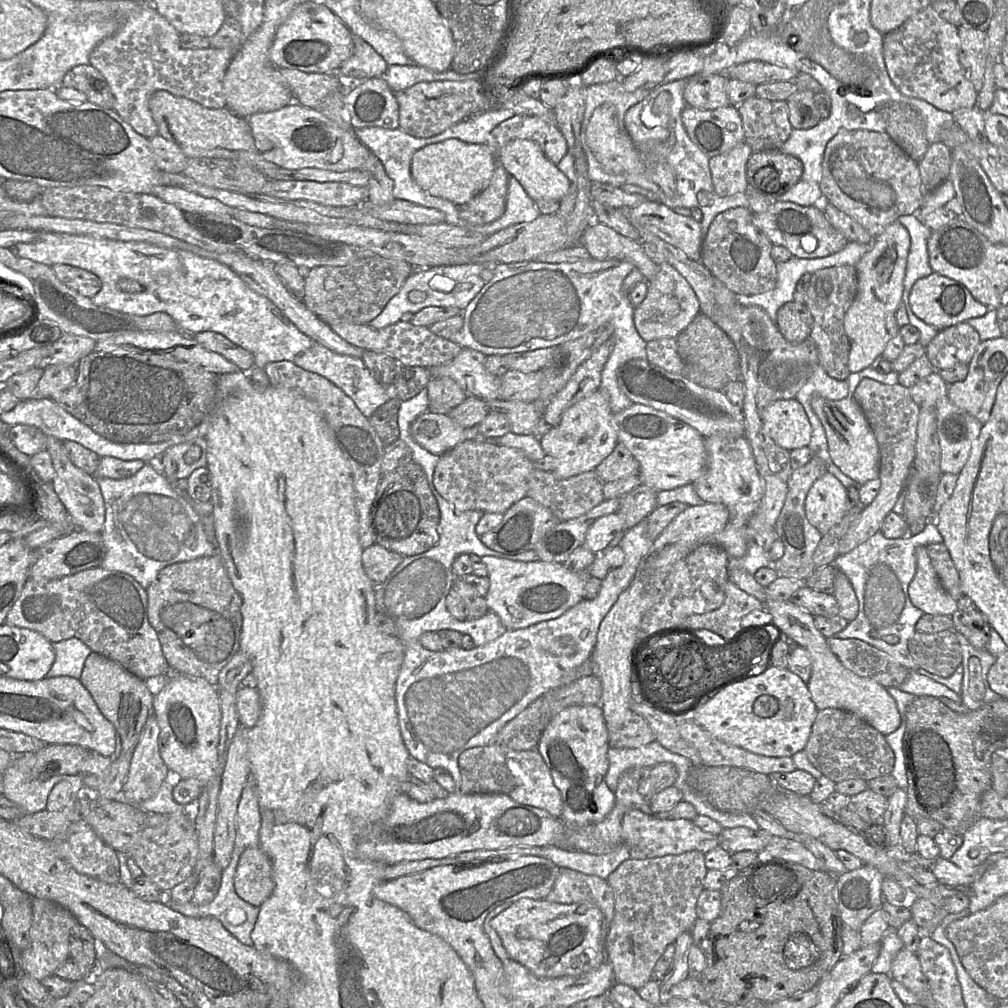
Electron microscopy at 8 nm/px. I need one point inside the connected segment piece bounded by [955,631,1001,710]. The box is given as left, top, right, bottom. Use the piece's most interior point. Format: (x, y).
(976, 691)

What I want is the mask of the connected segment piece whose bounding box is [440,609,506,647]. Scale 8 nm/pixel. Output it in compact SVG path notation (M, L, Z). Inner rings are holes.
M445 609L444 616L446 620L442 620L440 625L452 627L454 629L449 630L471 636L476 647L496 640L506 631L499 617L490 610L481 618L475 620L457 620L449 613L448 609Z

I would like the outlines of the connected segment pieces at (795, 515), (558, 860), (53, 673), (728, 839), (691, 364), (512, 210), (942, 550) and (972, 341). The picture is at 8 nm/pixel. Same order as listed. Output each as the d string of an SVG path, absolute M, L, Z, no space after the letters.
M813 456L806 465L794 469L788 479L787 495L775 525L776 533L784 544L782 558L773 563L778 577L790 578L803 583L815 570L813 554L822 535L806 517L805 499L812 484L826 472L827 469L822 460Z
M622 843L618 845L615 849L607 854L594 855L591 853L578 851L575 849L562 848L558 849L555 845L544 846L542 849L542 854L538 854L544 858L549 859L558 867L565 867L576 870L583 874L595 875L602 879L607 880L609 875L625 860L630 858L629 849L626 844Z
M76 637L52 643L52 645L55 660L47 677L68 676L80 680L85 660L92 650Z
M738 826L731 829L723 829L718 835L719 846L734 854L736 852L750 850L756 853L763 852L773 836L763 830L751 830L747 827Z
M700 312L676 339L678 353L687 365L688 378L715 390L723 390L730 382L740 379L739 357L734 344L703 312Z
M512 175L508 180L508 190L506 199L506 208L503 215L485 225L469 225L465 228L474 231L493 232L505 229L511 225L531 222L535 220L541 212L538 210L536 202L534 202L523 185Z
M942 542L929 544L925 546L925 548L941 586L951 595L952 598L958 601L958 599L963 595L959 573L947 547Z
M960 322L942 329L926 347L925 355L928 357L935 371L954 367L956 364L969 364L979 343L978 332L967 322Z

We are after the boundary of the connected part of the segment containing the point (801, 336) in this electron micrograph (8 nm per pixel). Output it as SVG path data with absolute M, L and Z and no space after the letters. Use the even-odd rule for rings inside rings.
M792 300L778 309L776 325L788 342L799 344L810 338L813 317L805 303Z

